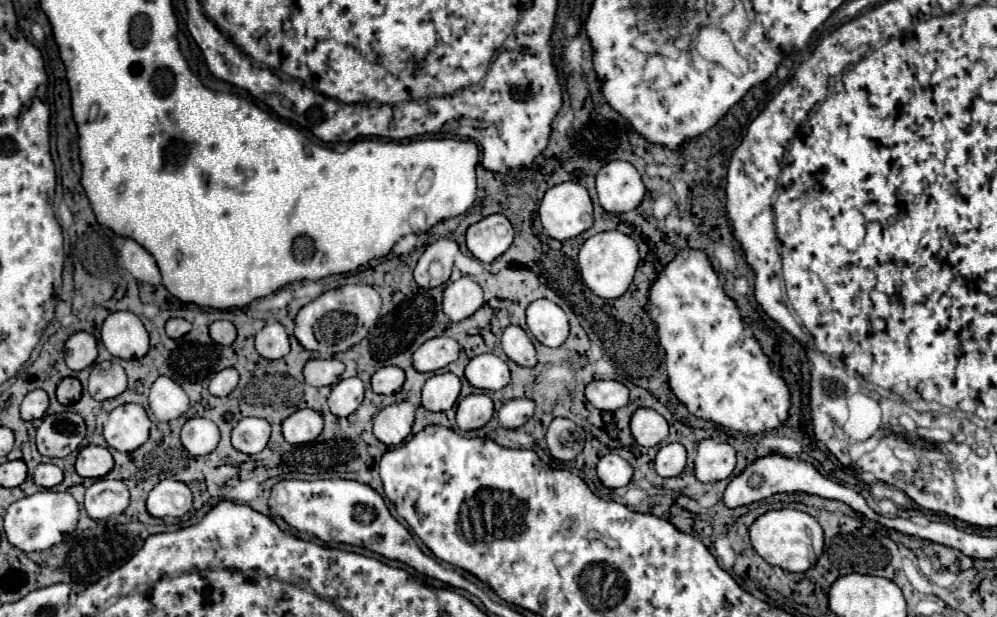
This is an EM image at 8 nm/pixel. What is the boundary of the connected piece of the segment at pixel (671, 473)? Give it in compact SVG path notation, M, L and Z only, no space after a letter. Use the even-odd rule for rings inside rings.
M669 443L659 449L655 457L655 469L661 477L677 477L685 469L685 447L681 443Z

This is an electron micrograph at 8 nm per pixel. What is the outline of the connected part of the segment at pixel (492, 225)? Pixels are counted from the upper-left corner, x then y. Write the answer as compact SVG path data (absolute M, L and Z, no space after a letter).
M489 215L467 229L467 249L483 263L501 257L513 243L513 227L503 215Z

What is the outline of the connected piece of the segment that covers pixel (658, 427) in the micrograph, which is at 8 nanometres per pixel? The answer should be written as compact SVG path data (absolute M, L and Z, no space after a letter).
M637 409L631 417L633 439L643 447L655 447L669 435L669 425L653 409Z

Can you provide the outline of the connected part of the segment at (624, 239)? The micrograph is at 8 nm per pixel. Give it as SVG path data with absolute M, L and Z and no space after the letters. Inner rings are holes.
M605 231L589 237L579 251L581 277L585 285L603 299L617 299L627 291L627 287L633 281L637 263L639 263L639 253L635 241L619 231Z

